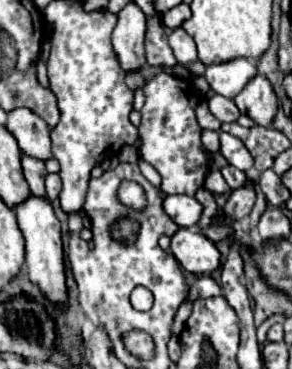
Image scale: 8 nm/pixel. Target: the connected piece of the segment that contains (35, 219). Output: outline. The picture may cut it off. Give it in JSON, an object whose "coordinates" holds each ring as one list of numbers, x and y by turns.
{"coordinates":[[32,195,28,201,16,207,16,217,18,217,18,227,26,241,26,263,28,263,30,281,42,291,42,295,50,303,64,307,68,299,66,273,64,273,64,249,60,237,60,221,56,219,52,205,46,199]]}

